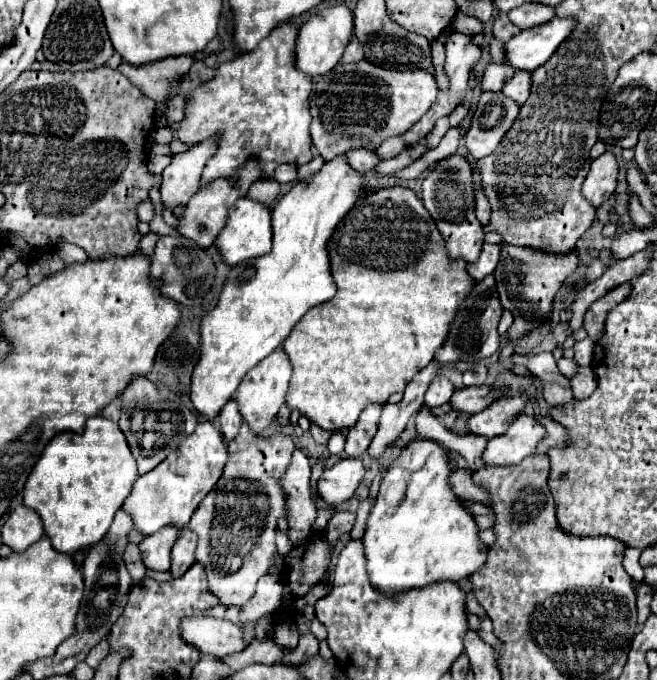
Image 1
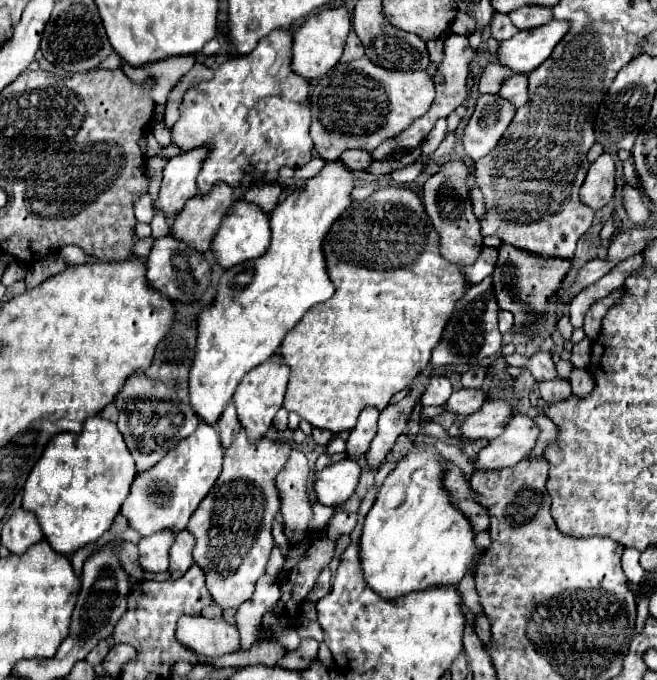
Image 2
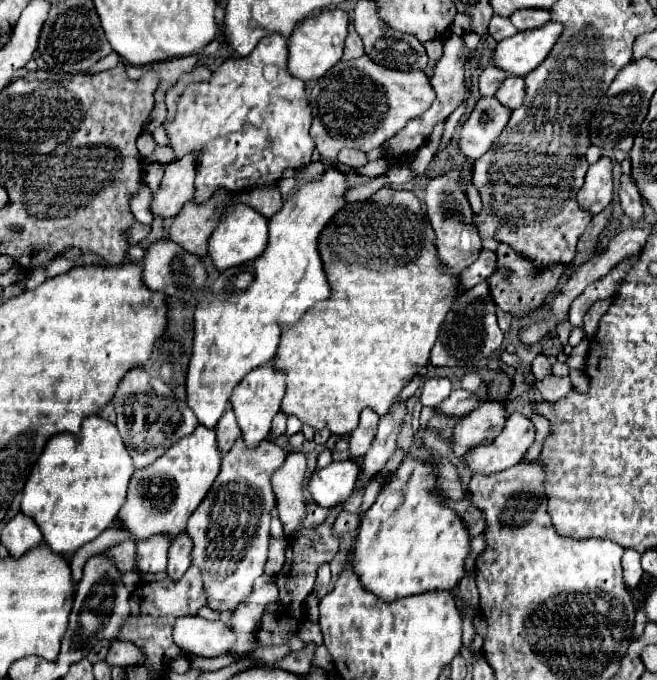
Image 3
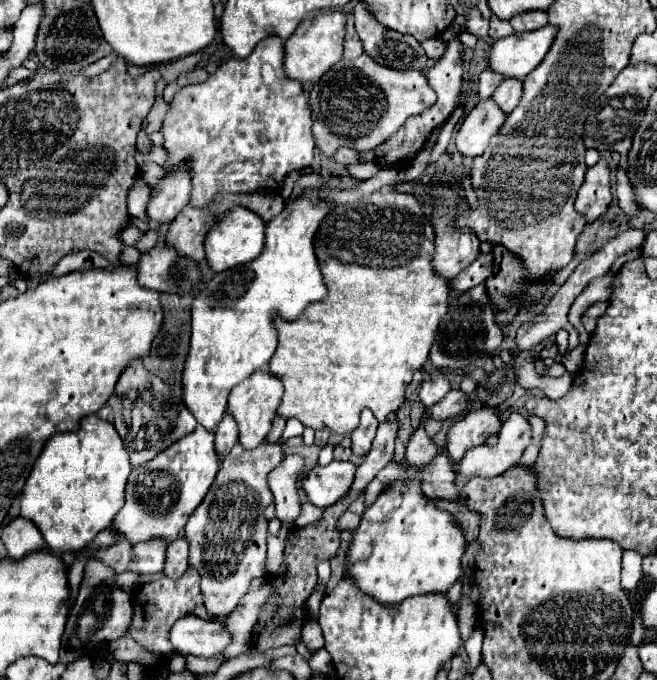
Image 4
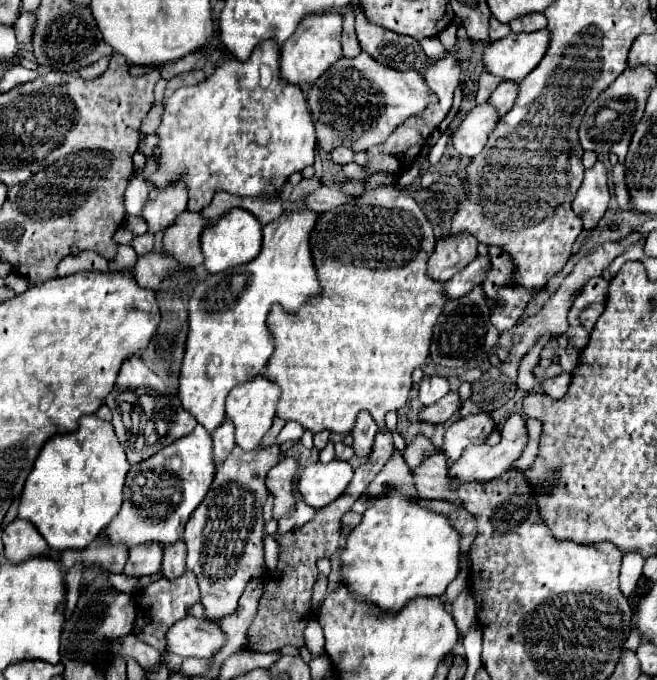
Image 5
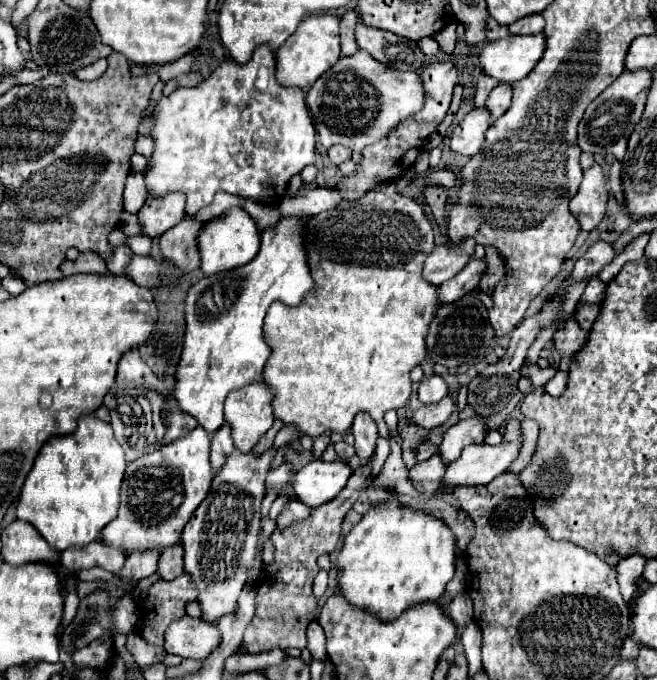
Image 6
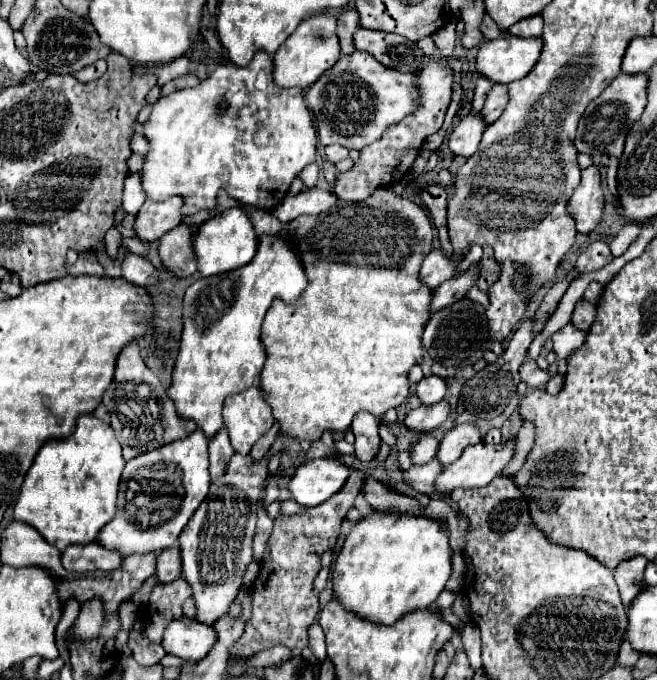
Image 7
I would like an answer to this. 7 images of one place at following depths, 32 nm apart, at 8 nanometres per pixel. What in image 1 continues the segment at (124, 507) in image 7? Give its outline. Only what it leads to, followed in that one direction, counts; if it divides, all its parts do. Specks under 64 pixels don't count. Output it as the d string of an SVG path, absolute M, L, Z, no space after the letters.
M200 422L196 430L180 444L176 456L172 452L160 466L134 482L134 488L124 502L124 510L132 514L134 526L144 536L154 534L166 524L186 526L198 504L220 480L226 460L228 446L224 444L224 436L220 436L220 428L216 428L214 422Z

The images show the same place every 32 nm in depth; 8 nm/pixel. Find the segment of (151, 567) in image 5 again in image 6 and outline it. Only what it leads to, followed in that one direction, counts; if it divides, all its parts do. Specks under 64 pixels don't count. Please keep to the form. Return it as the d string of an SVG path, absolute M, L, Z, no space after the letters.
M150 548L148 552L132 552L128 554L126 564L118 572L118 576L124 582L138 582L146 576L152 576L156 572L158 558L160 558L160 552L156 552L156 548Z

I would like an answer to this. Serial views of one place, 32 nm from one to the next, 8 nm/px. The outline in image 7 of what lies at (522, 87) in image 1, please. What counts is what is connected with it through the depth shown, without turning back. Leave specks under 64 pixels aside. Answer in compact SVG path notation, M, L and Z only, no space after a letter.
M506 84L492 86L492 90L488 92L488 98L486 98L486 104L482 108L482 114L484 114L486 122L492 124L494 120L498 120L506 106L508 106L508 88L506 88Z

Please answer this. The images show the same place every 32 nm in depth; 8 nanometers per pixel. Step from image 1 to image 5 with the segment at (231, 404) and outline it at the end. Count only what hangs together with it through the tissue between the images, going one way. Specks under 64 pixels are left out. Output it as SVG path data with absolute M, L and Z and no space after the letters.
M226 418L224 424L220 424L220 428L212 432L212 438L214 438L214 462L220 466L226 460L226 456L230 454L230 450L236 446L232 422Z

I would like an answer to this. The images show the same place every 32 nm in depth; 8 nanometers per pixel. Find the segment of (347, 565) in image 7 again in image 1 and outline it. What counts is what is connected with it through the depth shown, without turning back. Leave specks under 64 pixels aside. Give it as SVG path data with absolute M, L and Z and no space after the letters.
M430 438L410 440L400 456L390 462L378 492L378 500L368 516L364 534L364 552L368 560L370 582L382 592L404 592L408 588L422 588L436 580L464 580L484 566L488 546L478 536L478 522L474 514L458 500L450 486L454 472L448 452Z

